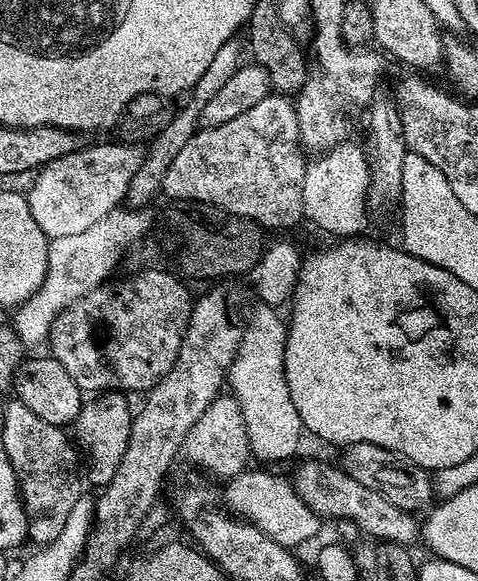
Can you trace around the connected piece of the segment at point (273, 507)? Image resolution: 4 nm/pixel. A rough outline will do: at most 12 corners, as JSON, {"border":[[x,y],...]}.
{"border":[[247,467],[226,505],[285,549],[324,525],[289,480]]}

